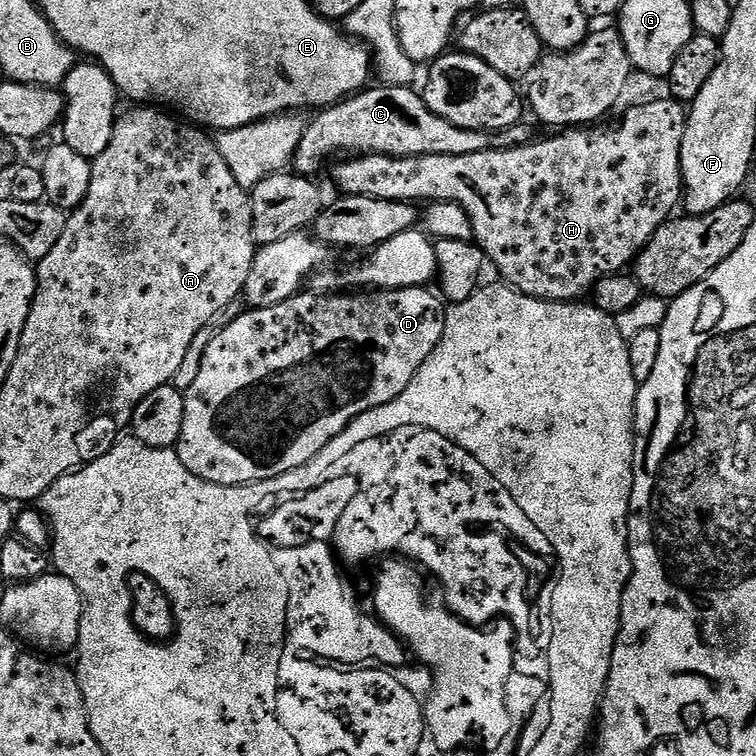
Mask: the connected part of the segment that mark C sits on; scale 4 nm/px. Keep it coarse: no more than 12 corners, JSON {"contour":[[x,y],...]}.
{"contour":[[369,86],[305,123],[295,171],[328,156],[465,156],[518,148],[438,118],[415,87]]}

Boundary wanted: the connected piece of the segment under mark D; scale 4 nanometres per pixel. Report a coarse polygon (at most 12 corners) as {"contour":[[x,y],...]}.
{"contour":[[424,286],[304,290],[205,346],[174,450],[306,466],[442,342]]}

